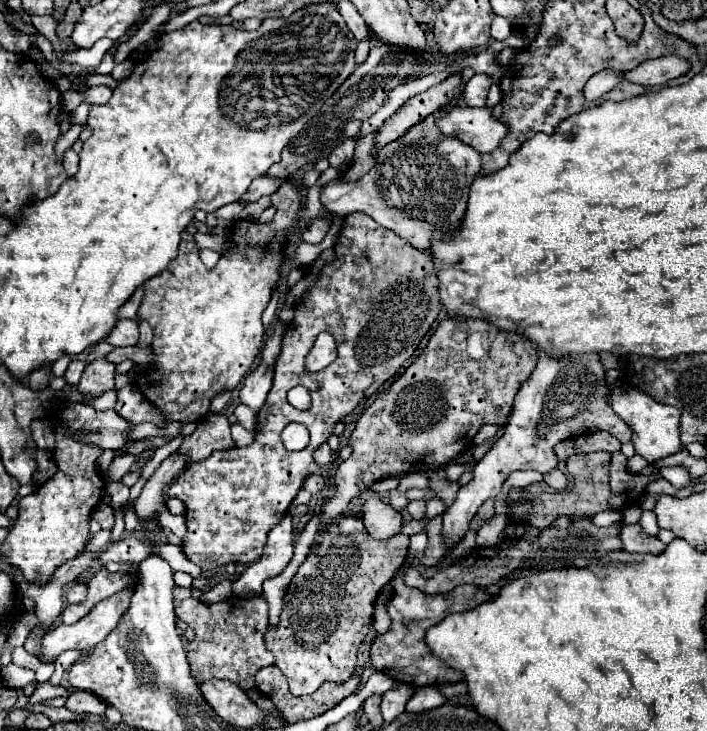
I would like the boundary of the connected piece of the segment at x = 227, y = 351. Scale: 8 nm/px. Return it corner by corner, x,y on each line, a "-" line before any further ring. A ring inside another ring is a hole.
283,181
271,195
271,203
277,209
271,223
237,221
229,233
231,245
213,269
197,261
197,245
183,231
179,255
165,271
143,285
145,295
137,315
153,327
151,347
157,355
155,389
145,389
143,395
165,413
167,421
199,421
217,393
235,389
249,373
265,337
261,313
281,279
281,263
285,261
283,237
299,221
299,191
297,181

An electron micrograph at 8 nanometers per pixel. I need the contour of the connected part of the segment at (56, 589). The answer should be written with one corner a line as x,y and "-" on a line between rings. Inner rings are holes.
101,529
101,531
93,533
93,535
89,537
89,541
85,543
83,551
81,551
77,557
73,557
73,559
65,561
63,565
59,565
59,567
57,567
57,571
49,577
49,581
47,581
47,583
41,583
41,585
37,585
37,583
29,583
29,581
23,577
23,573
21,573
17,567
11,565
13,573
15,573
17,589
21,591
21,595
25,595
25,597
29,597
29,599
33,599
33,601
35,601
35,609
33,609
33,613
35,613
35,615
37,615
37,619
39,619
39,625
37,625
37,627
33,627
33,629
29,631
29,635
27,635
27,639
25,639
25,645
23,645
23,647
25,647
31,655
39,655
43,635
45,635
47,631
51,631
51,629
53,629
53,625
57,623
57,617
61,615
61,609
63,609
63,591
65,591
65,589
67,589
67,585
71,585
71,583
73,583
79,575
83,575
85,571
89,571
89,569
97,563
99,553
101,553
101,551
105,551
105,547
109,545
109,537
111,537
111,533
109,533
109,531
105,531
105,529

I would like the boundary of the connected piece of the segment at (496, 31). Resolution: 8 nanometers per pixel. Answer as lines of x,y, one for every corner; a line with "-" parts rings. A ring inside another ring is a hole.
495,17
491,25
491,35
501,35
501,41
505,41
511,35
511,23
505,21
503,17

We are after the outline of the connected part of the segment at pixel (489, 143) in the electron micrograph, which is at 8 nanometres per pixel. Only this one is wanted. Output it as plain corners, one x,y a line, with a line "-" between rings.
455,107
445,119
441,119
441,123
437,123
437,127
445,135
461,139
479,153
493,151
509,133
509,125
501,121
501,117
495,117
489,107

